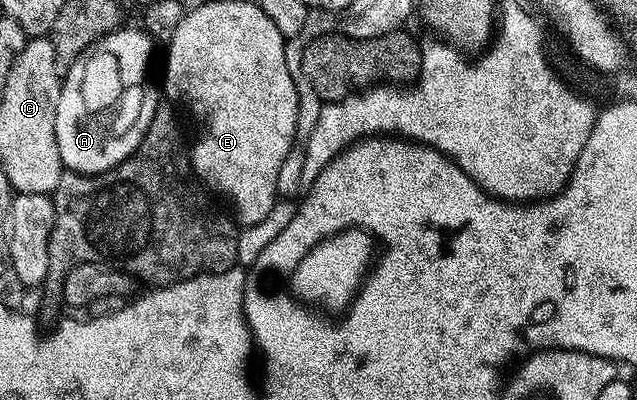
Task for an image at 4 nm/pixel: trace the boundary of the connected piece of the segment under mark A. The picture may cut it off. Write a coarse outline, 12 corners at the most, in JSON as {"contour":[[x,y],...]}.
{"contour":[[105,33],[65,70],[56,147],[72,173],[136,151],[160,104],[156,41]]}

